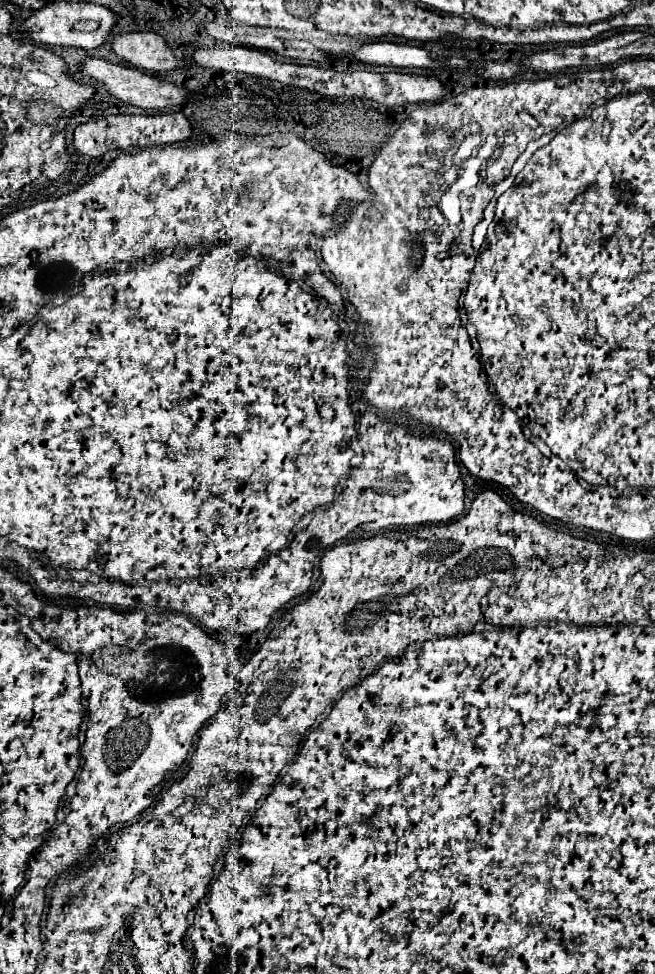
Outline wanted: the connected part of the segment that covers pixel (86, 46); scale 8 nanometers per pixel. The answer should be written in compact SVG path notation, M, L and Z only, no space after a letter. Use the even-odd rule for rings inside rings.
M51 2L47 6L43 6L41 10L33 12L19 30L21 30L21 34L25 38L29 38L31 42L37 42L37 44L75 46L75 48L83 48L83 50L93 50L93 48L101 46L107 40L107 36L115 28L115 24L117 24L117 16L105 6L87 4L87 2ZM83 20L97 20L101 26L95 32L79 32L79 30L75 30L73 24L83 22Z

